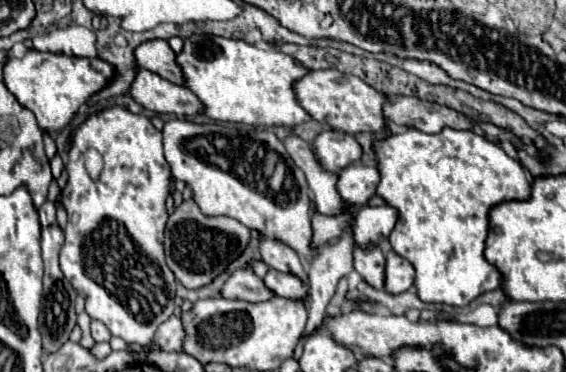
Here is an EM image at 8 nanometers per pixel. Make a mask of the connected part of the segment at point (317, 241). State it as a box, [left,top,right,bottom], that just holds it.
[312,208,348,246]

